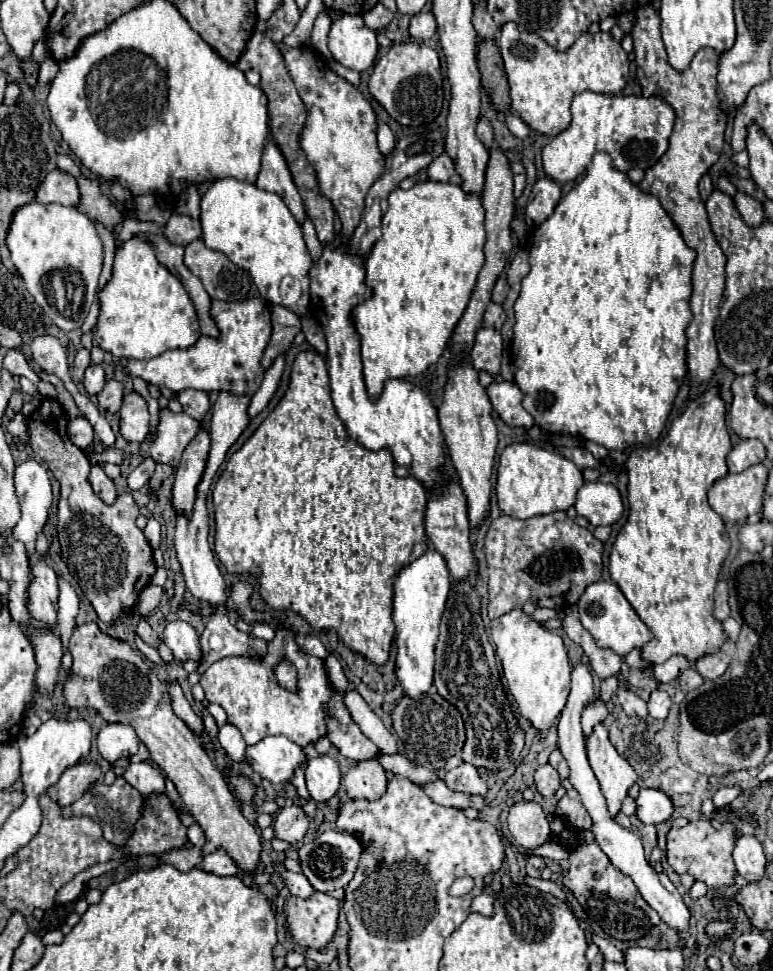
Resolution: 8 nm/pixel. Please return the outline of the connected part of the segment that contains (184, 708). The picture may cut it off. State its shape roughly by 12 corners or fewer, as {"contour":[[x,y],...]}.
{"contour":[[168,684],[176,712],[196,734],[202,732],[202,720],[190,708],[182,688]]}

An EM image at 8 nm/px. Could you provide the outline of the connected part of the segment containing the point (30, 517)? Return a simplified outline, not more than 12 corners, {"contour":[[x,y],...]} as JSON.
{"contour":[[36,460],[16,466],[22,518],[14,538],[34,554],[52,506],[48,470]]}

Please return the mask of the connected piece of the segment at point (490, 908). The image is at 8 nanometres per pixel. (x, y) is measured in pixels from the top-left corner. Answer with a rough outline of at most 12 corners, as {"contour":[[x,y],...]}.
{"contour":[[482,892],[472,900],[470,910],[492,916],[494,896]]}

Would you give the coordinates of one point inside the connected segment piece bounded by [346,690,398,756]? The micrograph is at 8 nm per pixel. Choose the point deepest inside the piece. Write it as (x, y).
(369, 723)

